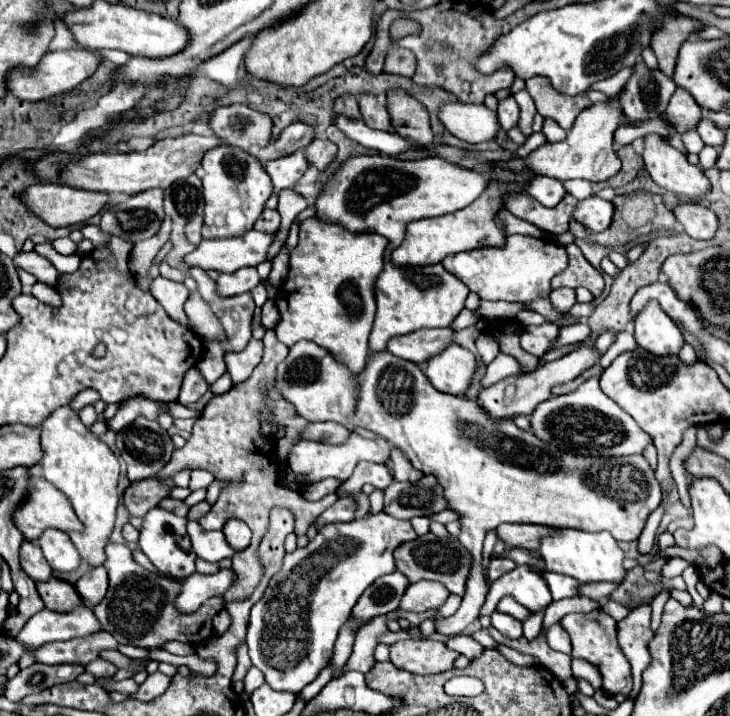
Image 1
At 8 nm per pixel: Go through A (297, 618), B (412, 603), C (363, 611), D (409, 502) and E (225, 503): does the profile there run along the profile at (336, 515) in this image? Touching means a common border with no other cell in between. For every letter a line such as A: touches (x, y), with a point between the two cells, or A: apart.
A: touches (336, 522)
B: apart
C: apart
D: apart
E: touches (325, 509)

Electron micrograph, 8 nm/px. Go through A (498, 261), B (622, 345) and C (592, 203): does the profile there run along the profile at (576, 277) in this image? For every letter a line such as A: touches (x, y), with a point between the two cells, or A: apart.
A: touches (563, 270)
B: apart
C: apart

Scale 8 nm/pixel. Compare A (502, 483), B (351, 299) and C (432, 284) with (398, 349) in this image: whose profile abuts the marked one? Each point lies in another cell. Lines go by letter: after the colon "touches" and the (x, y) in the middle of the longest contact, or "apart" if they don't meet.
A: touches (402, 358)
B: apart
C: touches (413, 332)

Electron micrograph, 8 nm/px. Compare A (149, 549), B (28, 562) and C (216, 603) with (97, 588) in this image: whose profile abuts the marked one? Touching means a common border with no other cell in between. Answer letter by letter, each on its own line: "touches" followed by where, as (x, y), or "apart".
A: apart
B: apart
C: touches (108, 584)

